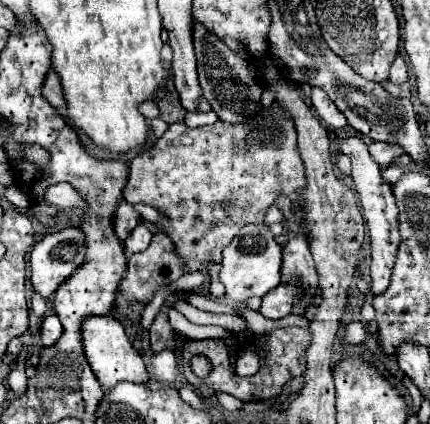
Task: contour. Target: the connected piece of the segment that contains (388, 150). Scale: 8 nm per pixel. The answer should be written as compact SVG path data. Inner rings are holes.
M373 142L368 150L377 164L387 166L394 163L399 156L405 154L401 146L386 142Z

